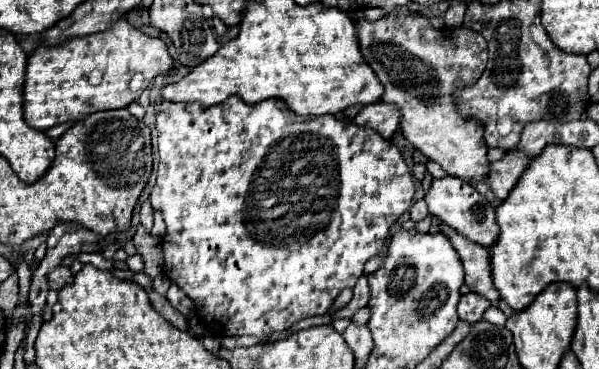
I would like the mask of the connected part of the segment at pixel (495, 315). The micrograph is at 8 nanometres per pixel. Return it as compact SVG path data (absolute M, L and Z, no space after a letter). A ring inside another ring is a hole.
M491 306L491 308L485 310L483 320L491 320L491 324L499 324L499 326L503 326L505 320L507 320L507 314L501 312L497 306Z

